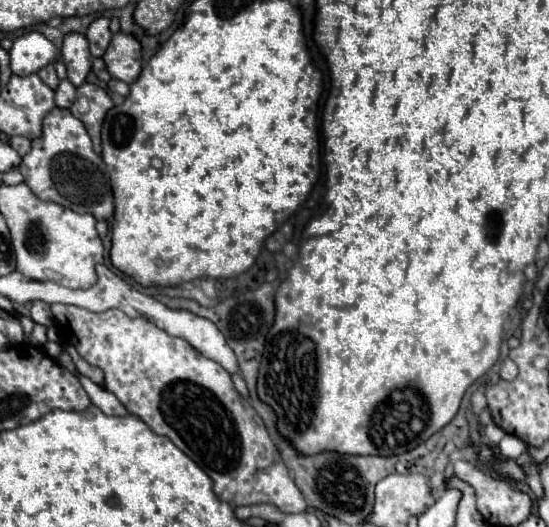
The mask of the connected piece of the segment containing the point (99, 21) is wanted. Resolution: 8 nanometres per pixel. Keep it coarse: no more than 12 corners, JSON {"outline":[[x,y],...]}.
{"outline":[[97,17],[85,37],[91,55],[103,57],[111,41],[109,19]]}

